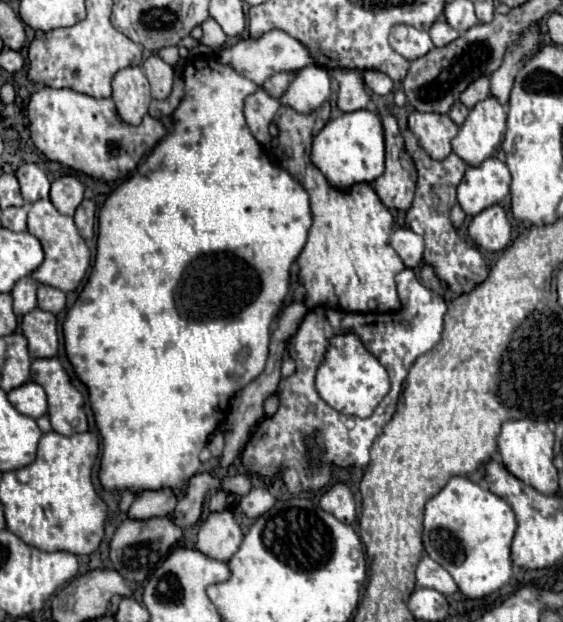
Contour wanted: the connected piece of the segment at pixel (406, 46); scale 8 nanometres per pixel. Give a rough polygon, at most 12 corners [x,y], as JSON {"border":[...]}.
{"border":[[408,26],[392,46],[410,62],[434,48],[428,32]]}

